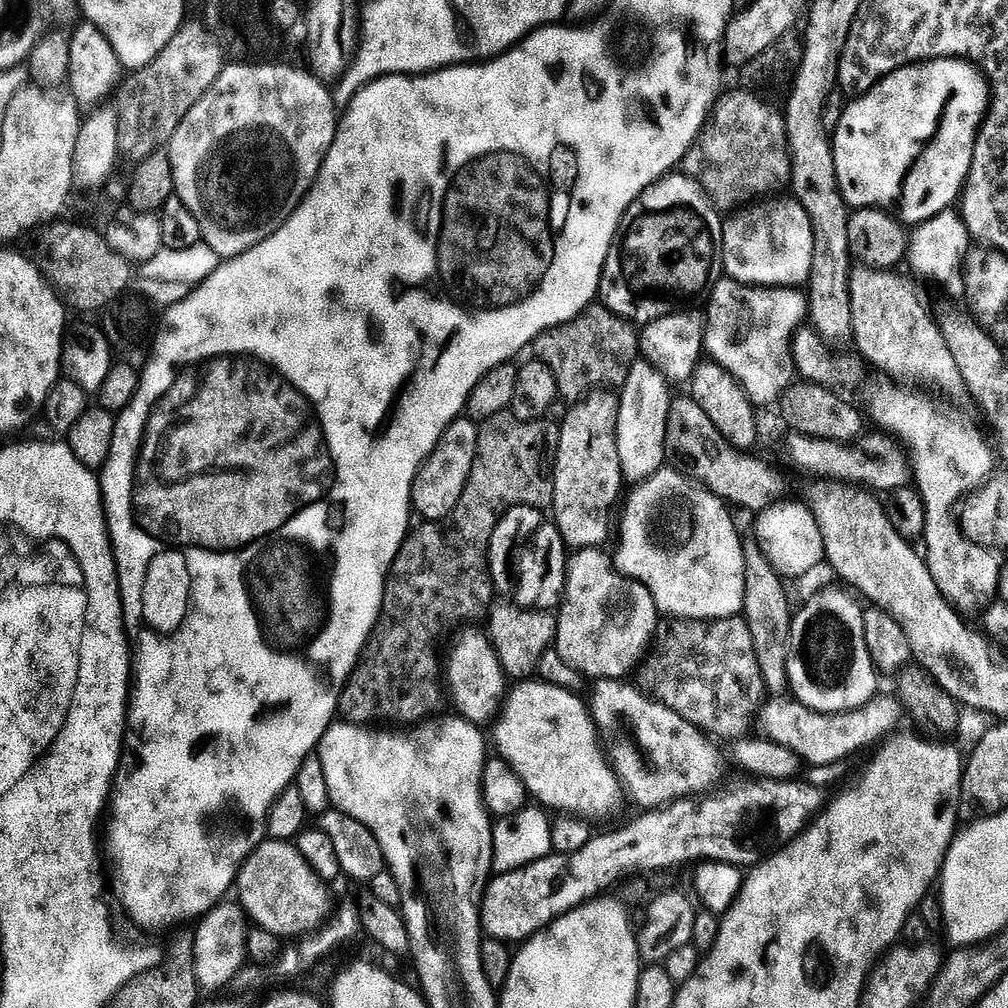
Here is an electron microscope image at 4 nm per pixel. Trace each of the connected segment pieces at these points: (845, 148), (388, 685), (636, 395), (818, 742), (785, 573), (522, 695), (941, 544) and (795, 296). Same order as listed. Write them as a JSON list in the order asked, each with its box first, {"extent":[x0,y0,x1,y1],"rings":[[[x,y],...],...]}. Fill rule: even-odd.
[{"extent":[831,58,990,226],"rings":[[[941,58],[939,60],[925,60],[919,64],[909,64],[897,67],[889,76],[883,77],[879,84],[874,85],[869,92],[857,96],[845,107],[841,121],[834,135],[831,137],[832,153],[834,154],[834,166],[838,174],[838,186],[844,200],[853,209],[857,208],[882,208],[891,209],[891,204],[900,200],[900,212],[898,216],[905,225],[915,226],[934,218],[938,214],[949,211],[952,203],[961,199],[966,187],[968,171],[972,169],[974,158],[974,146],[976,145],[976,134],[984,122],[984,115],[988,112],[990,103],[990,85],[981,69],[975,63],[964,58]]]},{"extent":[339,508,494,726],"rings":[[[456,508],[450,510],[448,516],[440,520],[429,520],[420,522],[420,525],[413,527],[408,536],[402,542],[402,546],[396,551],[396,557],[391,568],[388,569],[388,580],[384,583],[384,601],[380,607],[380,619],[376,628],[372,631],[372,639],[364,647],[364,652],[360,656],[360,661],[356,664],[356,669],[348,676],[348,681],[344,683],[344,689],[340,691],[339,715],[349,724],[359,724],[361,726],[416,726],[421,722],[435,717],[436,712],[446,704],[446,688],[442,683],[442,668],[436,665],[436,643],[444,636],[444,628],[456,628],[459,624],[468,626],[471,620],[476,620],[480,615],[493,607],[494,589],[492,587],[492,572],[488,569],[488,546],[487,543],[477,542],[468,534],[462,526],[462,518],[459,517]]]},{"extent":[616,362,674,481],"rings":[[[637,362],[632,365],[626,382],[619,389],[620,409],[616,441],[620,469],[625,481],[649,480],[655,472],[665,467],[664,450],[666,451],[669,415],[674,398],[674,394],[671,394],[668,387],[670,387],[669,381],[652,364]]]},{"extent":[760,693,904,766],"rings":[[[879,693],[874,699],[850,712],[823,713],[811,711],[797,700],[772,702],[760,712],[767,739],[784,745],[797,754],[801,761],[816,766],[834,764],[870,745],[878,736],[904,718],[904,709],[897,695]]]},{"extent":[754,500,825,579],"rings":[[[779,500],[767,509],[757,513],[754,532],[768,554],[767,562],[774,566],[780,579],[798,578],[812,571],[825,561],[825,544],[814,512],[809,505],[800,502]]]},{"extent":[494,678,625,818],"rings":[[[529,678],[523,682],[517,683],[515,687],[516,689],[514,689],[513,692],[511,689],[511,691],[507,693],[506,699],[502,705],[502,711],[495,721],[494,729],[496,728],[496,744],[500,747],[500,751],[498,751],[499,755],[507,761],[513,772],[520,777],[521,782],[523,782],[527,788],[527,795],[531,797],[533,801],[543,805],[545,809],[553,810],[552,808],[557,808],[557,813],[571,814],[573,817],[577,818],[608,816],[620,803],[625,803],[625,789],[622,787],[622,781],[620,777],[616,775],[616,771],[612,768],[605,749],[602,747],[600,733],[596,731],[596,723],[592,721],[589,705],[585,703],[585,701],[583,704],[583,702],[579,700],[581,697],[577,695],[577,693],[559,688],[556,685],[545,683],[544,680],[540,678]]]},{"extent":[922,504,1006,607],"rings":[[[924,504],[924,508],[927,510],[927,522],[922,543],[926,546],[924,557],[935,585],[941,593],[949,596],[953,605],[987,607],[997,595],[1000,572],[1006,564],[1003,554],[998,551],[1000,549],[992,549],[967,538],[961,525],[952,518],[953,508],[932,508],[932,504]]]},{"extent":[703,278,808,405],"rings":[[[720,278],[707,300],[703,342],[707,355],[735,378],[753,405],[777,401],[794,380],[793,337],[808,320],[807,295],[796,286],[753,286]]]}]

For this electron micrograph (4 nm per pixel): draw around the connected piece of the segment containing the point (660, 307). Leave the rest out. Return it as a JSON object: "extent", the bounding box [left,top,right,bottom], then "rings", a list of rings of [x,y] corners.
{"extent":[598,174,724,326],"rings":[[[669,174],[660,177],[659,180],[655,180],[649,188],[642,190],[642,194],[638,199],[624,211],[624,216],[620,219],[620,225],[616,231],[616,237],[612,239],[612,245],[608,250],[608,257],[604,262],[604,273],[600,279],[600,290],[598,293],[599,299],[602,301],[604,307],[609,308],[611,312],[618,314],[633,326],[654,324],[662,318],[673,315],[673,313],[672,306],[668,306],[668,302],[661,302],[661,304],[638,304],[638,306],[636,306],[636,304],[632,302],[632,298],[628,298],[624,286],[620,286],[620,266],[618,266],[616,258],[620,256],[622,246],[624,246],[624,242],[626,242],[626,236],[628,236],[628,232],[630,232],[630,228],[632,228],[632,224],[634,224],[634,222],[628,222],[626,218],[638,218],[638,216],[644,214],[648,208],[658,210],[658,208],[662,208],[662,206],[678,204],[678,206],[684,206],[684,208],[688,208],[688,210],[698,208],[698,212],[702,212],[702,214],[706,216],[706,220],[712,224],[714,236],[716,236],[716,238],[724,237],[724,220],[722,219],[721,213],[712,207],[712,201],[709,200],[708,195],[704,192],[704,188],[700,184],[699,179],[693,178],[691,175],[689,175],[690,177],[676,175],[677,174]]]}

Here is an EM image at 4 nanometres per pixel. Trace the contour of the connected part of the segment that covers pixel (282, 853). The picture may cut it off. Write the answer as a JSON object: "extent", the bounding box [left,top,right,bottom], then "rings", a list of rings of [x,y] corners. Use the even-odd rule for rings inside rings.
{"extent":[236,839,334,938],"rings":[[[265,839],[241,864],[236,895],[246,916],[259,929],[281,938],[301,937],[316,932],[327,923],[334,906],[328,888],[327,881],[309,866],[291,841]],[[320,904],[325,916],[320,916]]]}

